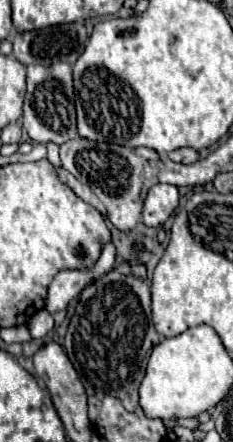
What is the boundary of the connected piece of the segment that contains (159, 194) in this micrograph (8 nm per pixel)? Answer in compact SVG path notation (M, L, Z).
M167 183L153 185L145 199L143 223L149 227L159 227L161 223L165 223L171 217L177 205L179 205L177 187L167 185Z

